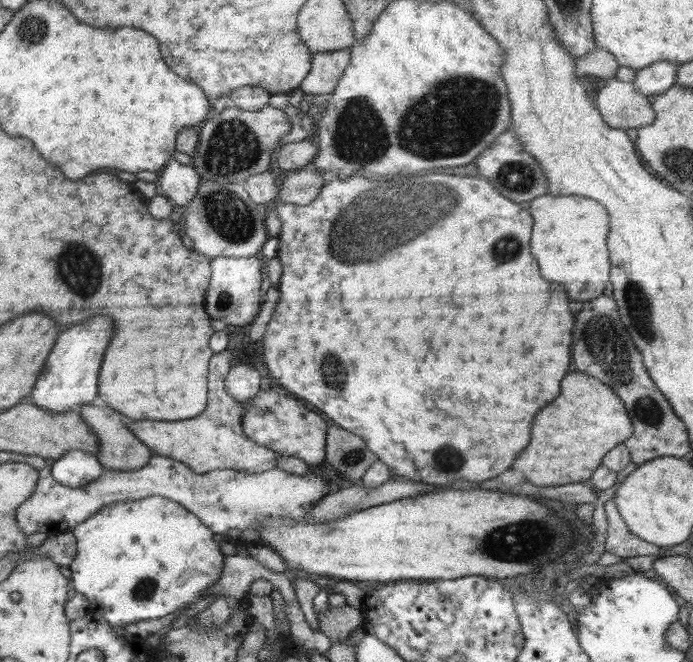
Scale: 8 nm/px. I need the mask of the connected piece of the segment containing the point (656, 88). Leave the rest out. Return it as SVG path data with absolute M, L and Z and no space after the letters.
M655 62L650 66L635 70L633 80L637 88L646 97L650 94L659 95L665 93L672 85L675 84L677 71L675 62Z

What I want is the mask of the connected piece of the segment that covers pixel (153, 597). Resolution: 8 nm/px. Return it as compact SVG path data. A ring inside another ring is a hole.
M152 496L143 498L142 500L131 500L130 502L115 502L103 508L100 512L93 514L90 518L86 519L82 524L77 524L72 534L75 536L77 544L77 553L74 560L69 564L72 576L70 583L72 589L84 595L84 598L89 602L89 610L93 615L101 615L104 617L112 627L124 627L140 620L152 620L152 618L164 618L168 614L174 614L185 608L187 604L195 602L201 594L207 591L209 586L212 586L220 578L225 557L219 549L218 542L212 539L213 532L206 528L200 522L200 519L186 508L168 498Z

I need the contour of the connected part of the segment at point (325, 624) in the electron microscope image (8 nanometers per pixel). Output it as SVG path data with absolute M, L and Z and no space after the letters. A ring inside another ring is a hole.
M350 605L328 607L323 613L317 613L320 631L333 643L339 638L349 636L358 625L363 624L361 609L352 608Z

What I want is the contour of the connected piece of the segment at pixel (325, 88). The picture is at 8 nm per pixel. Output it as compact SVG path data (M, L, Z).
M347 49L312 53L311 69L301 82L305 95L330 94L334 92L344 69L350 64L351 52Z

